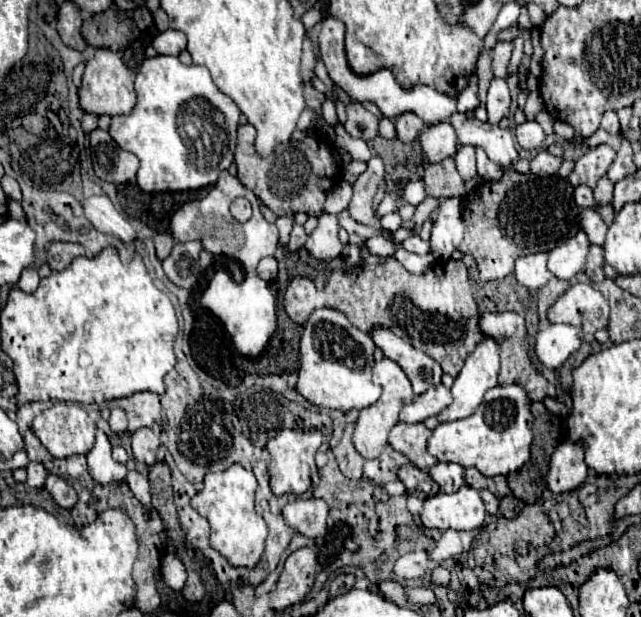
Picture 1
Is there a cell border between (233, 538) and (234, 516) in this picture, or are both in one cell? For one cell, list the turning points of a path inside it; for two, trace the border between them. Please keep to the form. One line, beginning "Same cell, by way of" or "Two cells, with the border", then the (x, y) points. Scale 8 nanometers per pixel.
Same cell, by way of (237, 527)

